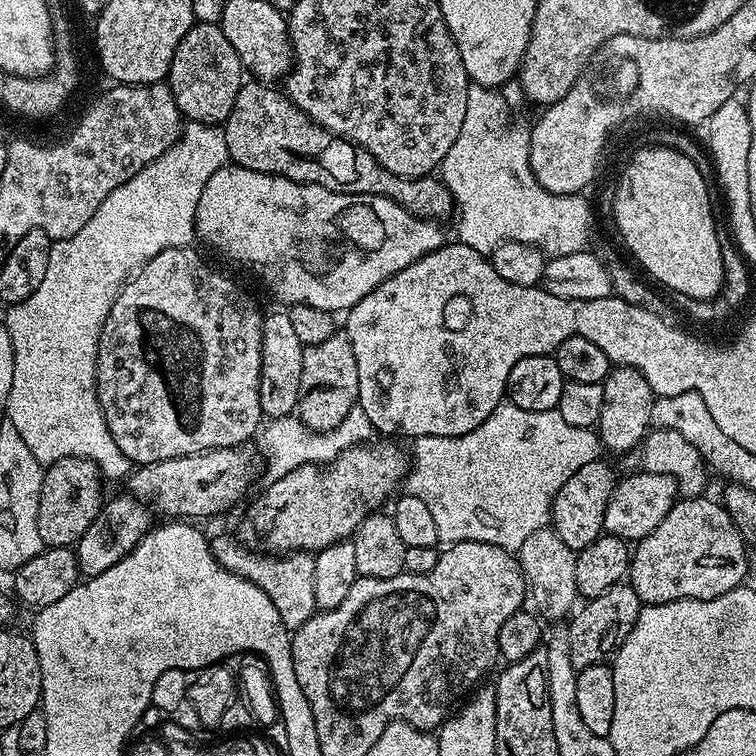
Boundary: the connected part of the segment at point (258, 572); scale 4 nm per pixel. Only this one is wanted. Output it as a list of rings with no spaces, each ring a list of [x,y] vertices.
[[[228,540],[224,544],[225,557],[223,556],[223,559],[225,561],[236,560],[235,567],[240,575],[254,582],[254,586],[258,586],[258,590],[262,590],[266,598],[274,602],[274,610],[278,610],[278,618],[282,618],[282,626],[295,630],[301,628],[311,616],[317,615],[318,609],[314,598],[316,558],[313,553],[290,552],[277,555],[275,558],[264,558],[268,560],[255,560],[252,557],[253,549],[248,548],[243,548],[236,540]]]

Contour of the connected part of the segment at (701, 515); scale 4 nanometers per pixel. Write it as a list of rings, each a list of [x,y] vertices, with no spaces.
[[[708,496],[683,497],[650,534],[637,541],[630,556],[628,583],[643,605],[670,603],[680,599],[714,600],[743,585],[747,579],[748,560],[742,539],[743,533],[732,522],[719,501],[714,502]]]

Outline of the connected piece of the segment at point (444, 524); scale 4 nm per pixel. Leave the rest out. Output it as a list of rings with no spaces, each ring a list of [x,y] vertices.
[[[501,402],[470,434],[461,436],[418,436],[410,448],[410,467],[404,477],[403,491],[422,498],[438,525],[440,544],[486,542],[509,550],[518,550],[534,530],[549,523],[552,503],[562,486],[586,462],[601,455],[600,437],[593,429],[570,426],[559,410],[522,410],[510,402]]]

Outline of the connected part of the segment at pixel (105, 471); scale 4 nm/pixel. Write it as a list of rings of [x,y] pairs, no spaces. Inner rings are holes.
[[[214,124],[183,125],[180,139],[154,162],[150,162],[134,178],[120,184],[94,210],[94,218],[65,240],[57,240],[50,250],[50,266],[42,286],[22,302],[11,305],[2,316],[12,343],[12,385],[8,391],[6,419],[22,434],[22,442],[30,446],[30,454],[38,458],[42,466],[58,462],[62,458],[86,458],[100,467],[103,477],[109,481],[123,481],[133,471],[132,461],[118,450],[114,434],[106,424],[102,406],[96,393],[96,359],[100,331],[118,298],[121,288],[130,277],[139,272],[150,258],[162,254],[167,248],[186,248],[197,239],[196,211],[198,198],[206,190],[206,182],[229,163],[223,127]]]

